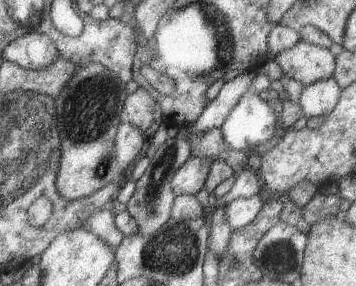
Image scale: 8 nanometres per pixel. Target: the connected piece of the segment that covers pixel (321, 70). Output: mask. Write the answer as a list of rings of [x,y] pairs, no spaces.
[[[305,40],[301,41],[299,45],[283,51],[277,57],[277,62],[285,76],[299,80],[305,86],[335,77],[338,68],[338,56],[331,49]]]

